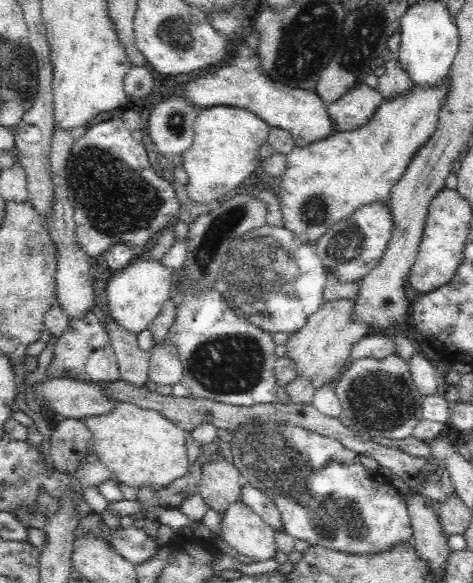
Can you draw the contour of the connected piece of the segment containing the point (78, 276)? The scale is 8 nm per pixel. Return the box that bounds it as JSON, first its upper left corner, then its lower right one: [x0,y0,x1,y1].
[42,129,95,322]

